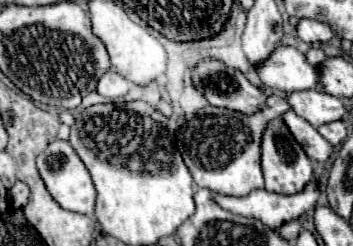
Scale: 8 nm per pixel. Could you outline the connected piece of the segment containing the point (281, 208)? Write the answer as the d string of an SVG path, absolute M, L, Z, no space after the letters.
M308 184L302 192L294 196L282 196L268 190L252 190L244 198L214 194L214 200L232 214L256 218L264 222L264 226L278 230L284 222L298 220L306 210L312 210L318 196L318 188L314 184Z

